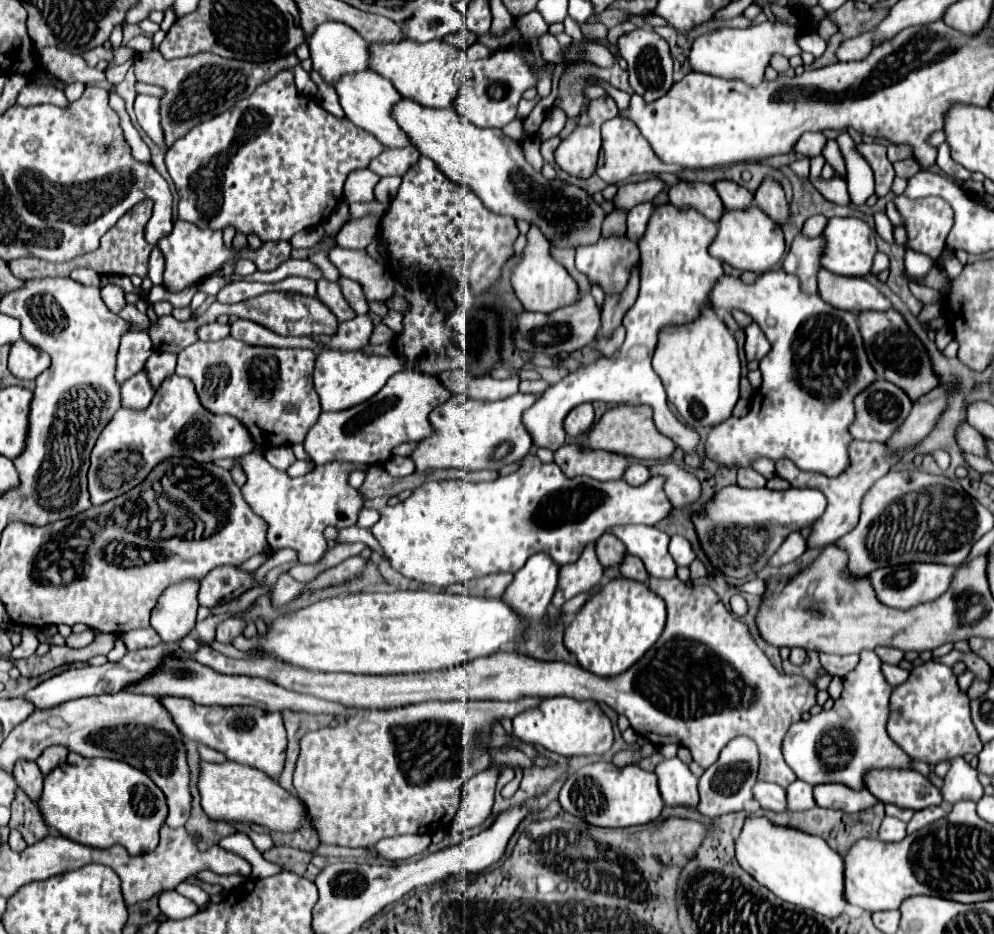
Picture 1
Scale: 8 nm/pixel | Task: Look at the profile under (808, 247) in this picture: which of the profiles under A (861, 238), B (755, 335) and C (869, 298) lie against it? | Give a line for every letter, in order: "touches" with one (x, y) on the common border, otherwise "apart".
A: touches (822, 251)
B: apart
C: touches (816, 280)

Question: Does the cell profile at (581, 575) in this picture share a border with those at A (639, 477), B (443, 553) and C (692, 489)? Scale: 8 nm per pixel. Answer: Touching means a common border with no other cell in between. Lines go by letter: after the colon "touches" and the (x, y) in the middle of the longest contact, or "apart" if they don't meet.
A: apart
B: touches (579, 556)
C: apart

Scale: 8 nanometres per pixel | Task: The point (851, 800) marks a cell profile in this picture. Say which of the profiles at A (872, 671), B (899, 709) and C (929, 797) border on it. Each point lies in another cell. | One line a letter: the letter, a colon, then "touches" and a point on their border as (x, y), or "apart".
A: touches (839, 783)
B: apart
C: touches (871, 794)

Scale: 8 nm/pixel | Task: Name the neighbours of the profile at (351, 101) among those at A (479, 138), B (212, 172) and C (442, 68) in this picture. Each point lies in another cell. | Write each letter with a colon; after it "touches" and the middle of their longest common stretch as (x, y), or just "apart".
A: touches (397, 124)
B: touches (365, 131)
C: touches (389, 81)

